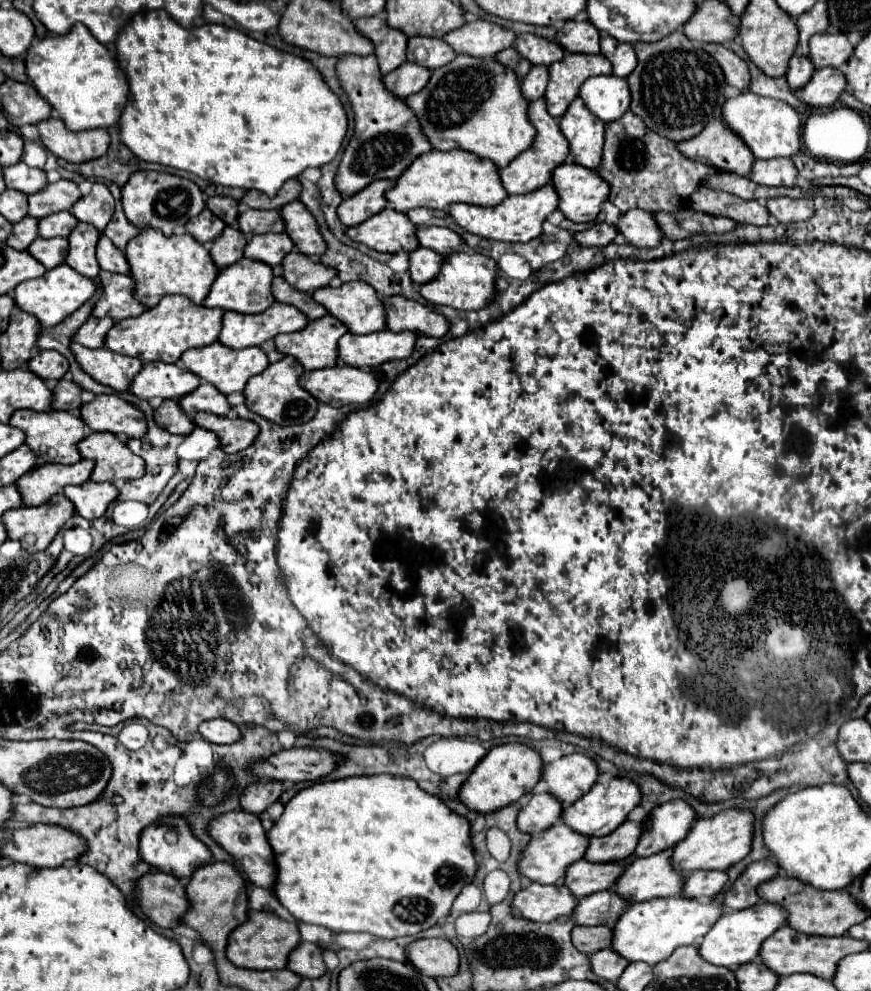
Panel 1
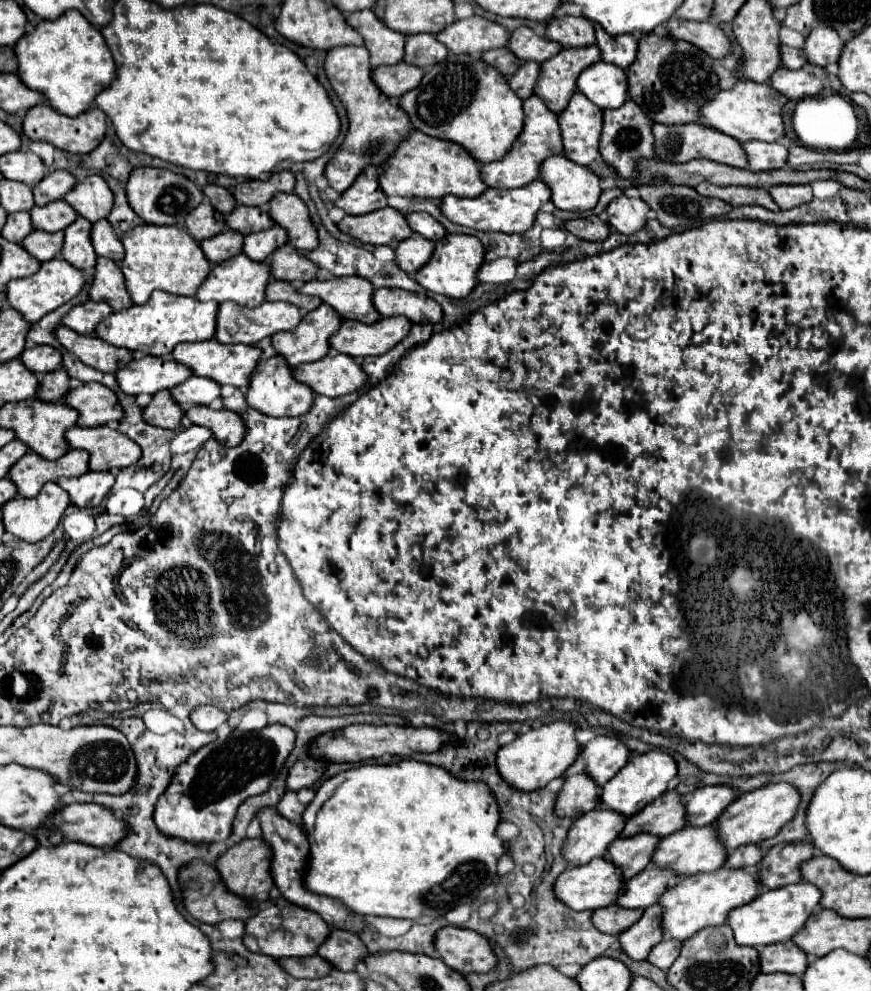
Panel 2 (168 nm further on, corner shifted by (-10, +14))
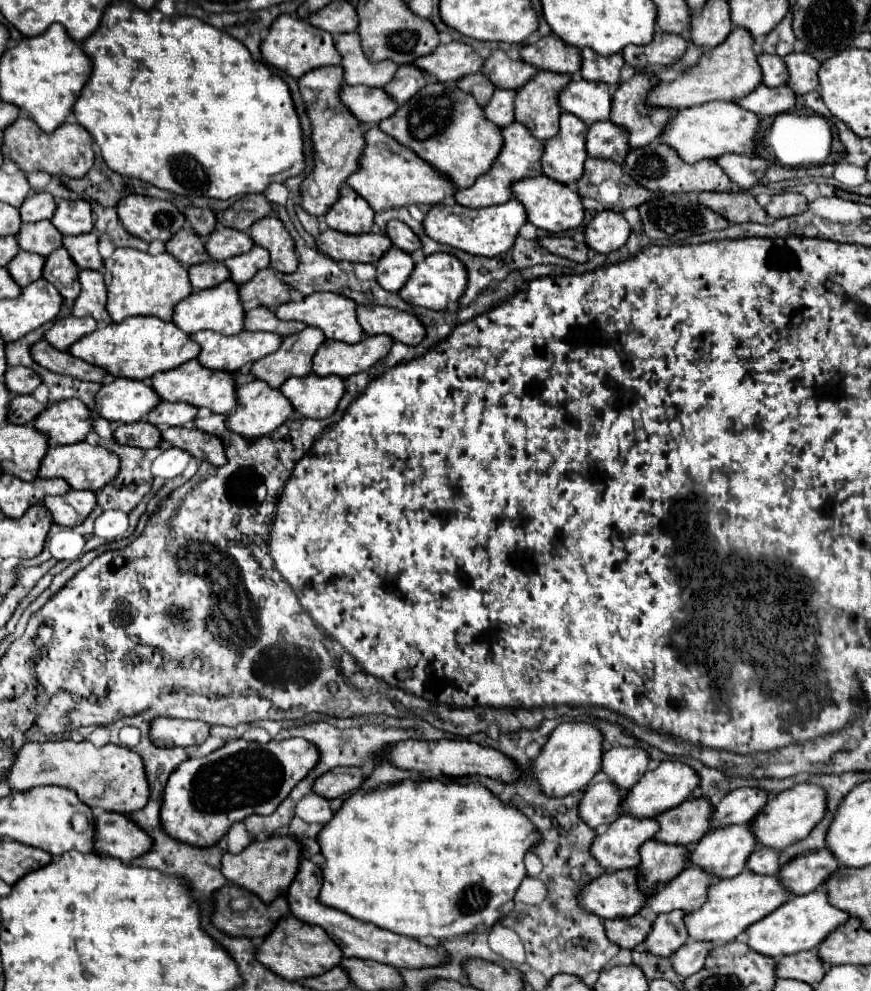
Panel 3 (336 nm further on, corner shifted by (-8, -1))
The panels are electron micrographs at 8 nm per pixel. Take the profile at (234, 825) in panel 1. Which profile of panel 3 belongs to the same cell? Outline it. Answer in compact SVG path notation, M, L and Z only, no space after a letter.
M301 858L299 862L299 870L297 870L297 876L293 880L293 884L289 886L287 890L287 902L289 902L289 910L295 918L307 922L307 924L315 924L315 926L321 926L333 942L337 942L337 946L341 948L341 952L347 956L347 958L365 958L365 956L375 956L375 958L369 958L369 960L377 960L381 964L389 964L389 966L395 966L395 968L423 968L423 966L437 966L443 962L445 958L445 952L441 946L435 946L435 948L427 948L423 944L419 944L417 940L413 938L407 938L407 936L399 936L399 934L393 934L389 930L383 930L383 928L377 928L375 924L367 924L367 922L359 922L355 918L351 918L349 914L345 912L339 912L335 908L329 908L329 906L323 906L317 902L317 896L319 896L319 890L321 890L321 872L319 868L307 860L307 858Z

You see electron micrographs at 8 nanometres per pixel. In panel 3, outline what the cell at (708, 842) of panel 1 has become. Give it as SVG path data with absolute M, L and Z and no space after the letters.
M799 784L773 796L763 806L763 810L749 822L749 826L757 844L775 850L785 850L787 846L803 840L813 830L813 826L823 818L823 814L825 814L825 792L821 792L815 784Z

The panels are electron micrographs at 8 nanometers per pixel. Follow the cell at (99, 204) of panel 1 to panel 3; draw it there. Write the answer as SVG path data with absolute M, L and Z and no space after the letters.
M61 200L51 222L67 236L87 234L93 230L93 212L87 200Z

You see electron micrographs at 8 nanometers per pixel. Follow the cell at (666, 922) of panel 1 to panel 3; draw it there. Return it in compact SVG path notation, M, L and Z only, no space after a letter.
M743 870L741 874L737 874L733 878L711 884L707 902L701 908L685 914L685 928L687 928L687 934L691 940L725 944L725 942L735 940L753 922L771 914L785 900L787 900L787 896L785 896L785 892L781 892L781 884L777 884L777 876L761 876L761 874Z

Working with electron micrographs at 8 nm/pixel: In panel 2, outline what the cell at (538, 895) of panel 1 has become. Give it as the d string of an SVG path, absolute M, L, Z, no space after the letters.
M595 859L595 861L589 861L587 865L569 867L567 871L563 871L563 875L559 875L555 883L555 893L573 911L595 911L601 907L609 907L617 901L623 889L623 881L625 879L621 875L621 869L615 863L607 859Z

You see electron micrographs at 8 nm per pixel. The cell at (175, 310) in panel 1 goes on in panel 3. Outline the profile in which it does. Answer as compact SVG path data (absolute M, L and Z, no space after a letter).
M133 316L119 324L109 324L77 340L69 352L89 364L103 366L113 376L125 376L133 380L147 380L157 372L175 368L191 358L197 358L201 346L187 332L181 332L173 322L159 320L157 316Z

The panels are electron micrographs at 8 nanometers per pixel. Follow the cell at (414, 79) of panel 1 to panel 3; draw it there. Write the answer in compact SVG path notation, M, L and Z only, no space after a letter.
M343 86L341 100L349 110L365 124L379 124L381 120L395 114L399 108L393 98L387 96L383 88L369 88L369 86Z

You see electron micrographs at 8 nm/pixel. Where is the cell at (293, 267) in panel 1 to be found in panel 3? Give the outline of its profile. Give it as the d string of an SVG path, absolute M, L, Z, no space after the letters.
M263 268L253 276L253 280L241 284L241 300L251 302L257 300L267 308L277 308L291 300L291 286L285 284L281 276L273 268Z

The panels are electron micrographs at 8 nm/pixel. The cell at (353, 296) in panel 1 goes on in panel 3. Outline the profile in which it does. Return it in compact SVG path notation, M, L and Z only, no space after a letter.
M319 292L319 294L309 294L301 302L287 302L281 304L277 310L277 316L281 320L301 320L307 326L317 326L325 332L325 338L331 340L343 340L343 342L359 342L363 338L361 324L357 324L357 304L355 300L349 300L347 296L333 294L333 292Z

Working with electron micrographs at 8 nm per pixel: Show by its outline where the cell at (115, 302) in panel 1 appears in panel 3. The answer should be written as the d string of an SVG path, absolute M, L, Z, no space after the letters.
M81 270L79 282L81 294L73 304L73 316L91 316L95 320L111 324L113 320L107 312L107 288L103 282L103 274L97 270Z

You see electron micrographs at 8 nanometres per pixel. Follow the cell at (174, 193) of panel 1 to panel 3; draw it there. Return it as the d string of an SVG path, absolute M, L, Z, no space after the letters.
M129 194L117 204L117 214L125 230L145 242L171 240L185 226L185 214L169 200Z

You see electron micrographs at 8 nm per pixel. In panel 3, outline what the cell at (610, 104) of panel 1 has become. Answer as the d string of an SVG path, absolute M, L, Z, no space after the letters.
M571 80L559 96L559 104L565 112L579 116L585 124L609 120L611 94L609 86L589 80Z

